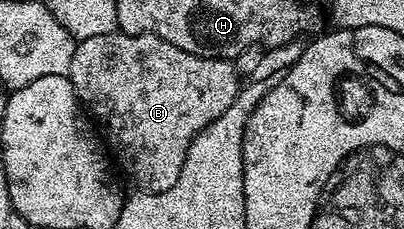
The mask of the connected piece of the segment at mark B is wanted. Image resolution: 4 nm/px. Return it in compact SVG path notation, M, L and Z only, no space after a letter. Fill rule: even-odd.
M117 31L79 42L66 76L81 106L91 114L102 133L104 128L103 136L106 141L108 136L107 144L110 149L112 144L111 152L114 157L116 152L121 167L132 176L136 187L149 193L161 193L178 183L192 140L236 101L242 88L242 79L234 71L231 60L199 57L153 33L130 35Z

